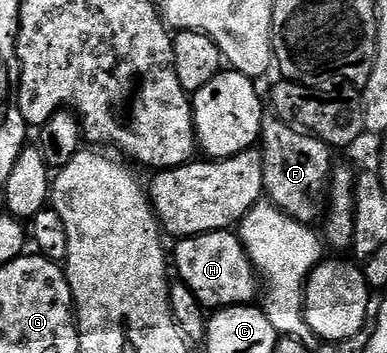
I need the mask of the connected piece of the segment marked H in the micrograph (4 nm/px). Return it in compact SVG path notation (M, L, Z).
M234 230L190 235L187 239L179 239L176 244L175 255L173 251L174 270L175 267L179 270L178 278L193 289L197 301L204 308L241 307L256 302L261 283L247 250Z

